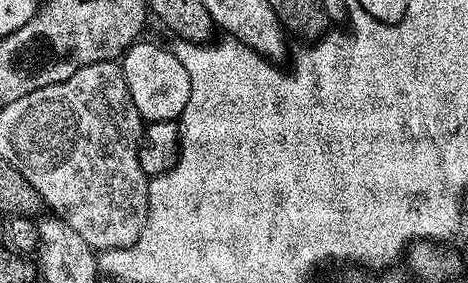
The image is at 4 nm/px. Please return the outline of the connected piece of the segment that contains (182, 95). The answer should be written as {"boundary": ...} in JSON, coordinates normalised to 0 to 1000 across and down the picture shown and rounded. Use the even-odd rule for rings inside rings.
{"boundary":[[[310,145],[286,152],[261,184],[256,233],[274,300],[274,329],[282,343],[282,371],[291,371],[295,410],[312,435],[361,435],[387,410],[406,339],[402,244],[385,230],[361,163],[344,166],[338,152]]]}

